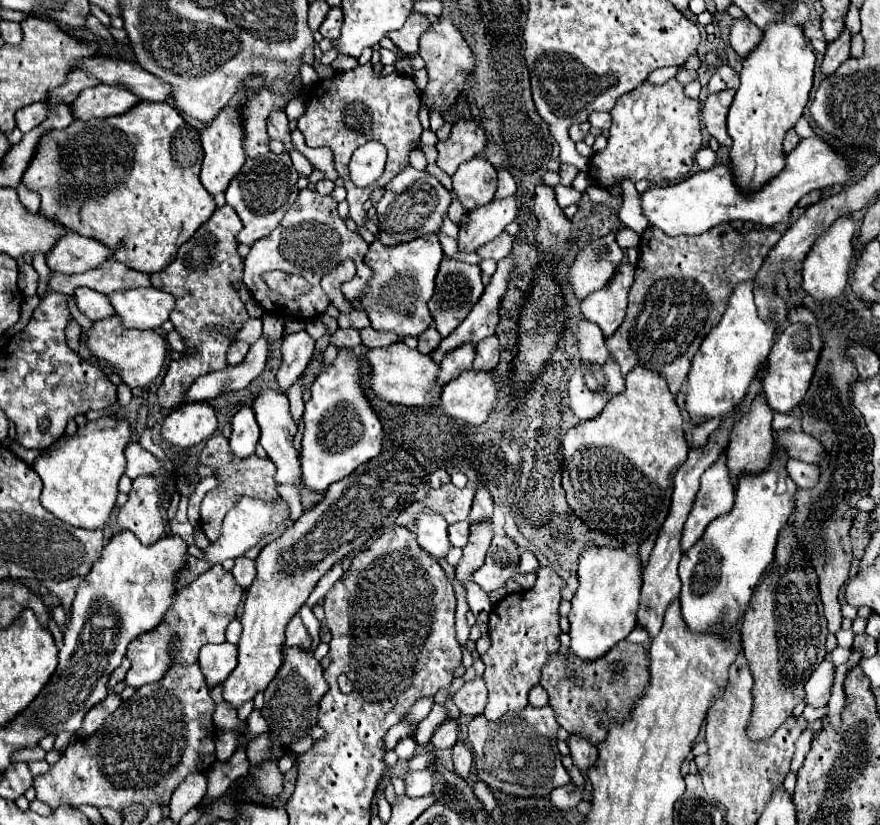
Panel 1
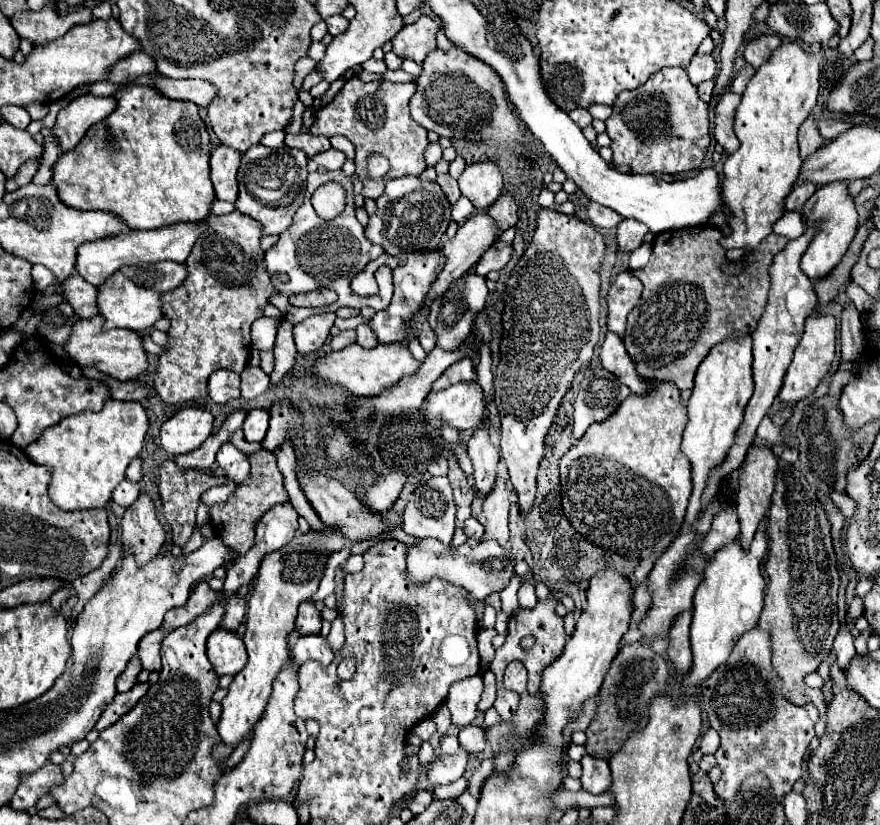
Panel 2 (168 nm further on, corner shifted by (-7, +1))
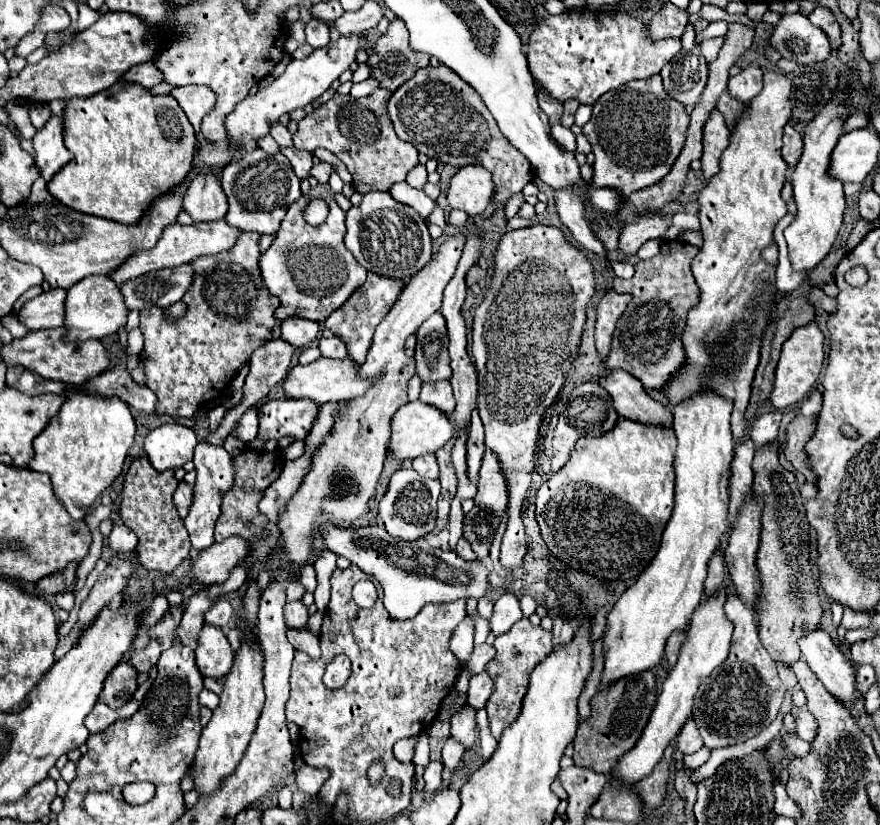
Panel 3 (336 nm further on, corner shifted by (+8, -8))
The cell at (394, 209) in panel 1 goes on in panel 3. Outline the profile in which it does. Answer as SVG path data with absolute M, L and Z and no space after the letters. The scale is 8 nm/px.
M369 191L359 207L351 207L345 215L345 245L369 273L409 281L431 261L431 237L427 223L415 209L395 201L385 191Z

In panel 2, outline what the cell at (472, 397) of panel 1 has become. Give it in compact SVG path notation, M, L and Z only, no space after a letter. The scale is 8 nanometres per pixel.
M476 380L458 382L442 392L430 392L424 406L428 424L434 428L450 424L456 430L478 428L482 424L484 410L484 390Z

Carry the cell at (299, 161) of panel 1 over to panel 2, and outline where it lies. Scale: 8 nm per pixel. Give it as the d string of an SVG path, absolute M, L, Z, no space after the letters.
M330 148L328 152L320 152L320 154L312 156L312 160L314 160L318 166L322 166L328 171L334 171L342 168L346 161L346 157L340 150Z

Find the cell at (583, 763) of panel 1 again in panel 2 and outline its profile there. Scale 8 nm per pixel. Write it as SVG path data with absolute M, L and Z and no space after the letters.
M584 756L580 760L582 764L582 788L588 790L590 794L602 794L610 788L610 768L608 768L608 762L606 760L600 760L600 758L594 758L594 756Z

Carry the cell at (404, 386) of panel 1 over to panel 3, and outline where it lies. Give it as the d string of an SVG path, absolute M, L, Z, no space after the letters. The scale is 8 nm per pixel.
M321 357L309 365L295 365L287 373L283 381L283 391L291 399L309 397L317 405L323 405L327 401L347 401L363 395L369 389L369 379L357 379L359 367L353 365L349 359L327 359Z

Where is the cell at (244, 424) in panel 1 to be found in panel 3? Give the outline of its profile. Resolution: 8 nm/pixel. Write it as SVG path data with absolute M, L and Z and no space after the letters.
M251 407L251 409L245 411L245 415L239 419L239 423L237 423L237 433L239 433L239 439L241 439L241 441L251 443L251 441L257 437L257 431L259 431L259 409L257 409L257 407Z

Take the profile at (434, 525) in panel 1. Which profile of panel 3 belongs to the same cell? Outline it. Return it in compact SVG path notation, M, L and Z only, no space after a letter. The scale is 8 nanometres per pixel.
M411 467L395 471L389 479L385 495L379 501L379 517L387 533L399 539L407 539L407 541L415 541L431 533L435 527L435 517L437 517L439 489L441 485L437 479L427 479Z

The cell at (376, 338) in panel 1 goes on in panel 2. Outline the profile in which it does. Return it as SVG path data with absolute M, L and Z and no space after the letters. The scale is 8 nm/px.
M362 324L362 326L358 326L356 328L356 334L358 334L358 344L360 346L364 346L364 348L374 348L374 346L378 346L380 342L378 342L378 338L376 338L376 334L372 332L372 328L368 326L368 324Z

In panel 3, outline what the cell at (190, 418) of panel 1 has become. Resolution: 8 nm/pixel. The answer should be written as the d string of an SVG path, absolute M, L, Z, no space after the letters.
M161 425L145 437L145 453L157 471L183 467L193 459L197 437L183 425Z

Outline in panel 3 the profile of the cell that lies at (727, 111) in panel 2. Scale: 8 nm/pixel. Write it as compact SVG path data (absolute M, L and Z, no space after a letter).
M715 109L711 119L705 123L703 133L703 157L701 157L701 171L705 179L711 179L719 173L719 157L729 145L731 131L727 129L723 115Z

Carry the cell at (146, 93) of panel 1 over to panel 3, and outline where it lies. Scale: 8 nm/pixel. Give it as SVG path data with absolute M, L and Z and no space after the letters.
M187 85L187 87L177 87L171 91L171 95L179 101L179 105L183 107L183 111L187 113L187 117L191 119L191 125L195 127L195 131L201 129L201 121L203 117L215 107L217 103L217 95L209 89L209 87L201 87L201 85Z

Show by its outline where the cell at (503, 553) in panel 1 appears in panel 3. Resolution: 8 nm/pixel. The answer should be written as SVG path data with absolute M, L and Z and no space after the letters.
M323 527L325 545L335 555L349 559L353 565L373 575L385 591L385 607L393 619L411 619L425 603L443 603L453 599L481 599L487 593L489 571L481 561L463 561L453 551L431 547L425 539L403 541L393 539L383 527L361 527L361 529L339 529Z

